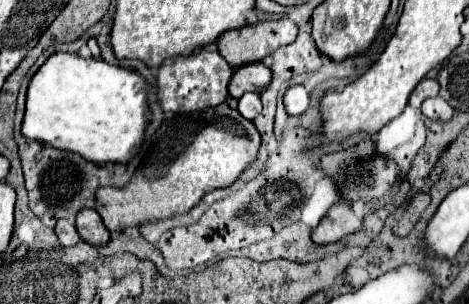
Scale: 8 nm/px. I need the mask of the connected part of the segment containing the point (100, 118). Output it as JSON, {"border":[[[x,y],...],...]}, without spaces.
{"border":[[[56,52],[30,80],[22,134],[54,148],[78,152],[96,164],[128,164],[144,142],[148,94],[150,86],[136,70],[112,66],[102,58]]]}

